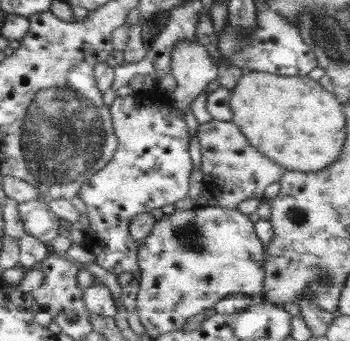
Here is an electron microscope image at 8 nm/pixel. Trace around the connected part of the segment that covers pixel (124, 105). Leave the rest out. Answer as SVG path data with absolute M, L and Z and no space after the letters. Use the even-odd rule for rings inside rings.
M155 89L134 92L116 97L111 108L120 138L119 150L114 159L86 183L80 197L86 202L91 221L86 245L97 255L101 267L118 276L141 269L140 245L131 233L135 217L190 198L194 161L190 155L190 129L170 96Z

